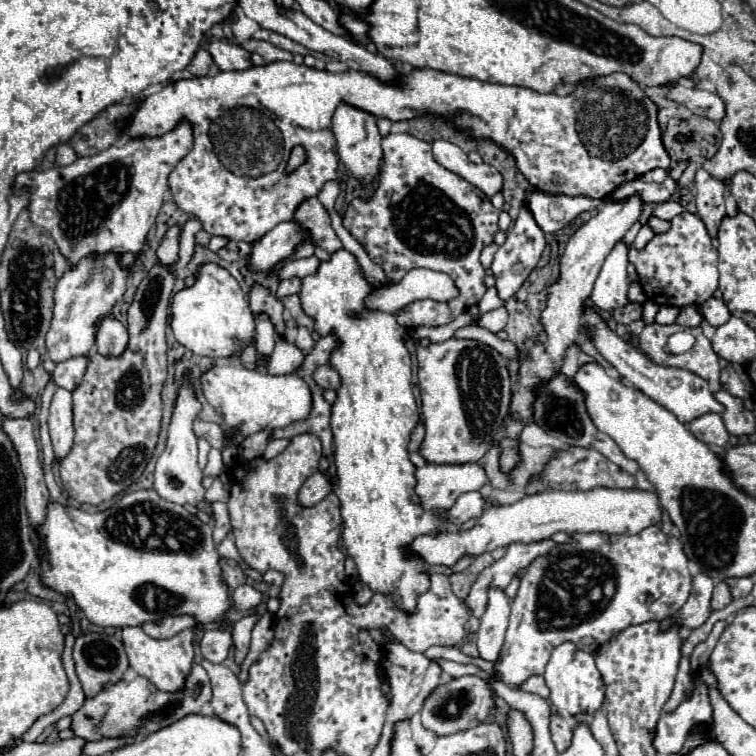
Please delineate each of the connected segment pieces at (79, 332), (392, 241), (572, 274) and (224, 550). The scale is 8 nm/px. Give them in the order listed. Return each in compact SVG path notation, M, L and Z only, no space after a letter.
M93 253L93 257L83 257L77 265L71 265L57 281L55 311L47 333L47 351L55 363L61 363L73 355L89 355L95 347L95 323L111 313L113 305L123 297L133 273L133 269L123 267L119 259L119 253Z
M389 133L383 137L383 169L379 175L379 185L369 199L353 199L343 215L343 227L365 247L371 261L377 263L389 283L399 283L403 275L415 267L425 267L433 271L443 271L451 275L459 287L459 297L449 303L439 303L431 299L413 301L405 309L395 313L397 323L405 329L415 327L439 327L451 323L459 313L467 311L469 307L477 305L485 295L485 269L479 263L479 253L483 247L493 243L497 227L499 211L491 205L489 197L481 193L475 185L465 181L463 177L451 173L449 169L441 167L431 153L431 143L421 141L409 133Z
M631 195L625 201L617 201L611 199L605 205L601 205L601 209L597 211L595 217L591 217L583 227L579 227L567 247L565 253L561 257L561 277L557 283L553 283L549 287L549 299L547 299L547 307L541 313L541 323L545 327L545 343L535 341L531 343L531 347L525 353L523 365L519 369L519 377L521 377L521 389L519 393L513 397L511 401L511 409L517 411L521 415L521 421L515 421L509 425L507 437L501 441L503 445L503 453L501 453L501 469L503 471L511 471L517 461L519 461L519 453L517 453L517 441L519 441L519 433L523 429L523 421L527 417L533 415L533 401L535 401L535 387L543 385L545 381L549 381L549 377L553 377L555 373L561 371L563 359L565 359L565 349L575 343L575 339L581 333L581 313L583 313L583 303L585 299L591 295L593 283L599 275L599 269L605 261L605 257L611 253L613 245L623 239L623 235L629 231L629 227L639 219L643 211L643 201L639 199L639 195Z
M229 533L227 539L223 543L219 543L217 547L219 555L221 557L227 557L227 559L233 559L233 561L239 561L239 553L237 553L237 547L235 547L235 541L233 541L233 535Z

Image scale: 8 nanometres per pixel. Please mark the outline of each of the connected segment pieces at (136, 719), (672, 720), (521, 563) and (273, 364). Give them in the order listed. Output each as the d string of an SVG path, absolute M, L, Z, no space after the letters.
M193 663L193 669L189 671L189 677L185 679L185 689L179 689L177 693L159 691L145 677L135 677L133 681L119 681L107 687L97 697L85 699L83 707L73 715L71 729L75 731L77 737L85 741L99 741L99 739L113 739L113 737L137 737L137 735L147 737L191 713L199 713L199 709L207 701L211 701L209 675L205 673L201 665Z
M697 683L691 697L683 701L673 713L665 713L657 723L655 749L661 755L679 753L693 725L713 727L713 707L709 703L709 691L705 683Z
M545 539L545 541L537 541L537 543L513 543L513 545L509 545L507 553L499 561L495 561L493 565L489 565L473 583L471 593L465 599L467 605L471 607L473 615L481 617L481 613L485 613L487 591L491 587L505 589L511 583L511 579L515 575L519 575L519 571L529 567L537 557L549 553L553 547L557 547L557 543L553 539Z
M277 337L275 349L269 359L267 373L295 373L305 359L303 349L299 349L295 343L287 341L285 337Z

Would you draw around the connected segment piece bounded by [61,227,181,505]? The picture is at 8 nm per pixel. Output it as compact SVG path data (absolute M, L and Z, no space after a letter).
M171 227L165 233L165 239L157 249L163 265L153 267L137 287L135 299L127 311L129 343L125 353L117 357L91 355L87 373L73 391L75 441L73 449L61 459L61 483L63 493L79 503L99 505L109 501L127 489L133 479L139 479L153 457L163 415L161 389L167 377L165 329L175 283L175 277L167 273L167 267L177 261L179 235L181 231L177 227Z

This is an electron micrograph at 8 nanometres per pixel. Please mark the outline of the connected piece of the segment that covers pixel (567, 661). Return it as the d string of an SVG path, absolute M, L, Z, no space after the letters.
M563 643L553 651L543 677L547 681L547 687L551 689L549 699L555 705L557 713L561 713L561 715L565 715L565 713L567 715L595 713L603 705L605 685L599 675L599 669L595 667L595 659L591 653L577 649L573 643Z

